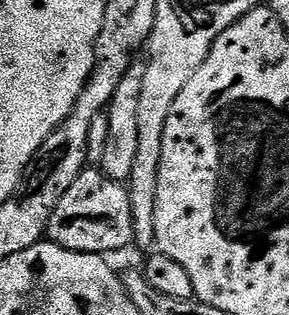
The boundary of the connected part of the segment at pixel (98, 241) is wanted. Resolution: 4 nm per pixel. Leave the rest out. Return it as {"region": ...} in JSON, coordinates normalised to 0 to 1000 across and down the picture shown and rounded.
{"region":[[[294,537],[228,600],[215,638],[173,683],[163,768],[256,803],[384,813],[384,797],[457,784],[464,771],[464,673],[450,663],[450,613],[433,584],[367,562],[343,537]]]}

